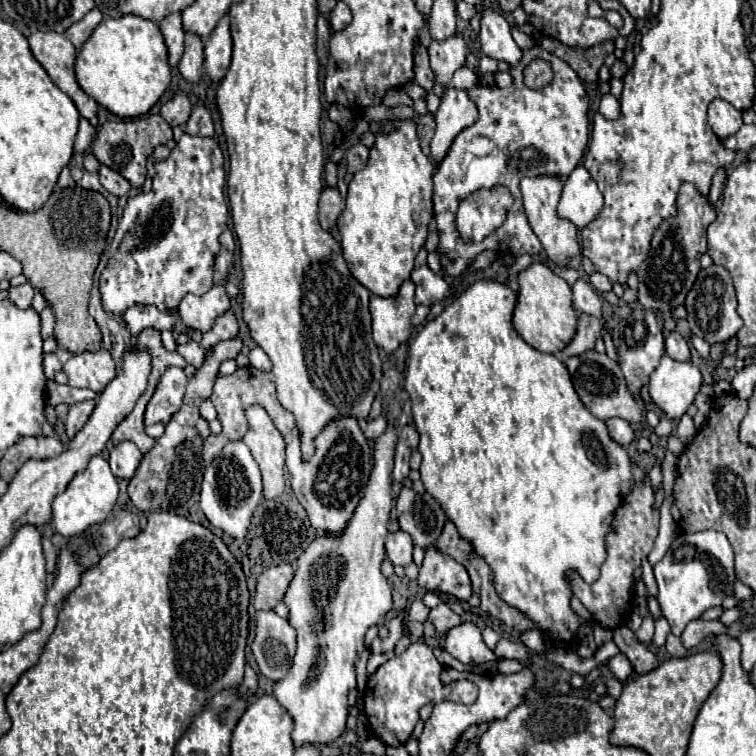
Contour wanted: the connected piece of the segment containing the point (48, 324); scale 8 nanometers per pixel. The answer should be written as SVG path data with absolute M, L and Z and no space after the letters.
M50 306L44 308L44 312L40 314L40 318L42 318L42 338L46 340L46 338L52 336L52 330L54 330L54 314L52 314Z

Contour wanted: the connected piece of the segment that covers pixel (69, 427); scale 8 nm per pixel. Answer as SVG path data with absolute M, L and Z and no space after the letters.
M84 400L84 402L78 402L78 404L70 406L68 418L66 418L66 422L64 422L64 428L66 428L68 438L74 438L76 432L82 430L82 426L88 422L88 418L90 418L94 406L96 406L94 400Z

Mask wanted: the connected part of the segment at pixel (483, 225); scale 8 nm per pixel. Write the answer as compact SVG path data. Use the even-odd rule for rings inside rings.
M504 186L478 190L464 198L458 208L456 228L464 242L482 242L506 218L512 206L512 194Z

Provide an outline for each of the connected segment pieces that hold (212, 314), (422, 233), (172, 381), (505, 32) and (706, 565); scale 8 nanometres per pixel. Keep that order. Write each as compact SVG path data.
M212 286L202 296L188 294L182 298L178 306L178 314L182 322L198 332L208 332L214 326L214 320L222 316L230 308L230 298L222 286Z
M412 118L394 120L392 132L376 136L364 170L348 184L346 208L338 218L342 254L352 276L376 296L396 296L400 284L410 278L414 258L426 242L432 220L434 164L422 154Z
M168 368L164 376L160 378L154 396L150 398L144 414L144 424L156 424L156 422L168 422L182 404L184 398L184 388L186 388L186 374L182 368Z
M484 10L480 20L480 44L482 52L490 58L504 60L510 66L516 66L522 60L522 48L514 42L510 24L504 20L504 16Z
M716 530L680 534L670 544L666 556L654 566L658 582L658 602L672 634L680 636L684 626L696 620L708 608L720 606L734 590L734 552L728 538Z

